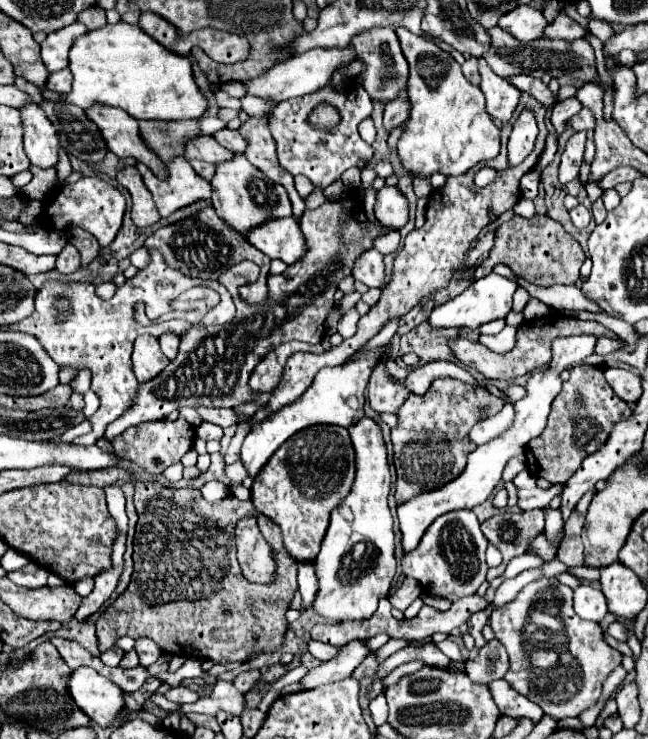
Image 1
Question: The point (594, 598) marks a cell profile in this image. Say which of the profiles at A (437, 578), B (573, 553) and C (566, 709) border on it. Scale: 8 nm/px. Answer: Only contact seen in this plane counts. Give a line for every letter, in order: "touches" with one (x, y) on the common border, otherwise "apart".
A: apart
B: apart
C: touches (578, 614)

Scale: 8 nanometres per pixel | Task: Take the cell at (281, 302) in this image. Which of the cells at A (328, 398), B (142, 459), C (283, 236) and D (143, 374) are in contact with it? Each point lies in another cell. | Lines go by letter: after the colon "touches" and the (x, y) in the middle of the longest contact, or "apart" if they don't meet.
A: apart
B: touches (137, 425)
C: touches (305, 244)
D: touches (156, 376)

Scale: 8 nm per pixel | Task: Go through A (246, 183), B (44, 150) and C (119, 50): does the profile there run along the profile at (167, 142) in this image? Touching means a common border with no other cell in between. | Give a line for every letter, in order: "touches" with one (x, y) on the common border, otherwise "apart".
A: apart
B: apart
C: touches (169, 121)

